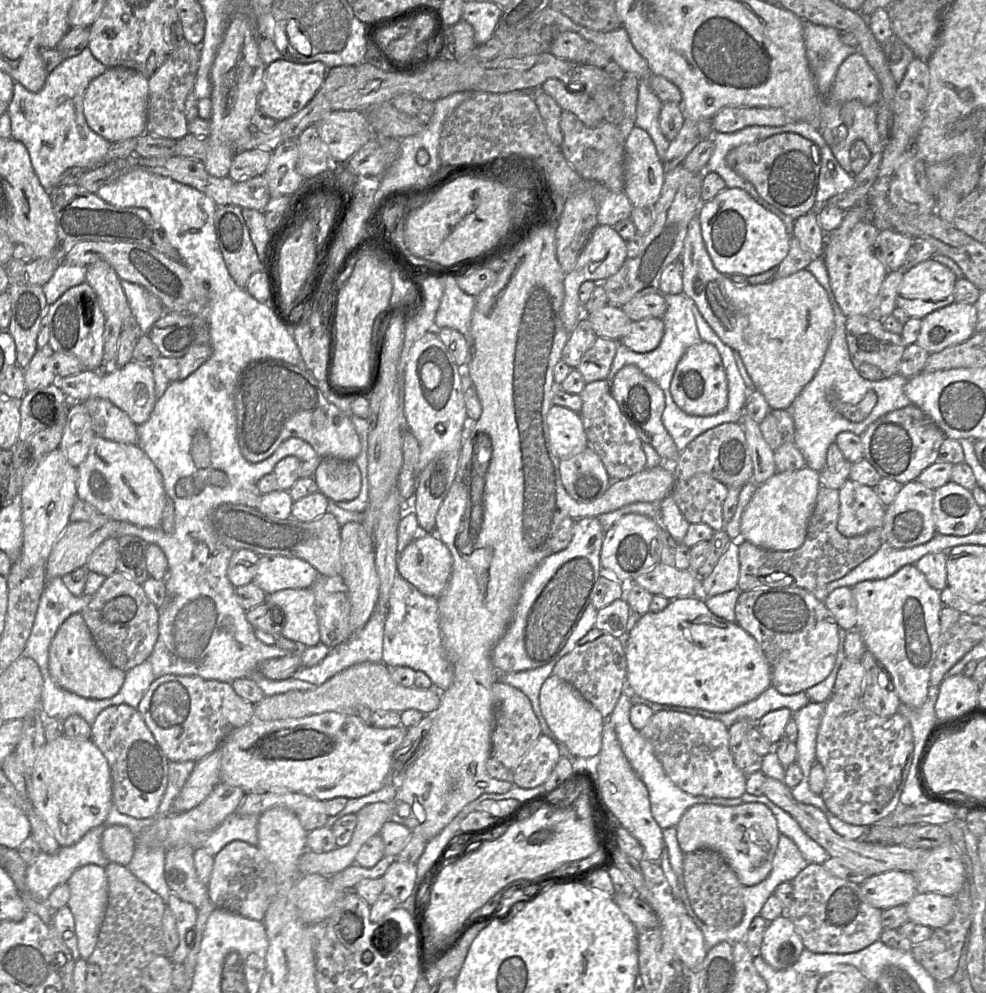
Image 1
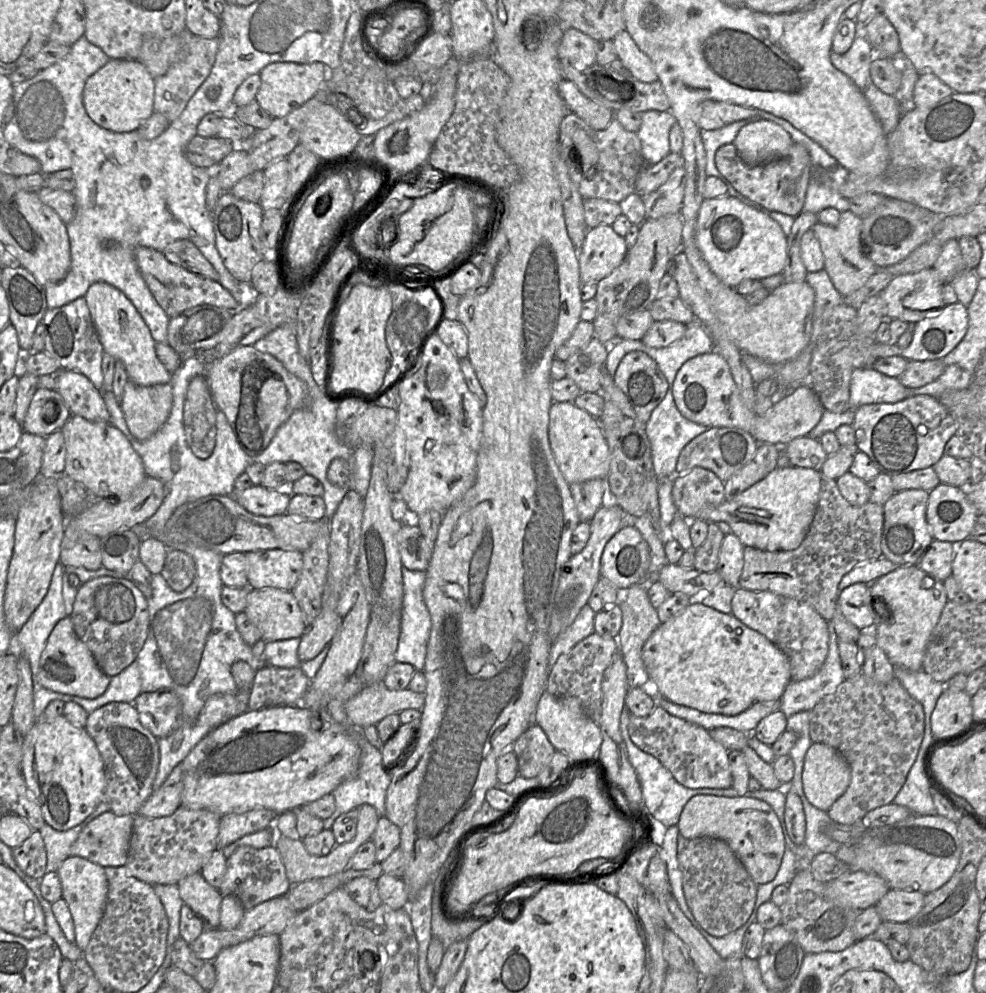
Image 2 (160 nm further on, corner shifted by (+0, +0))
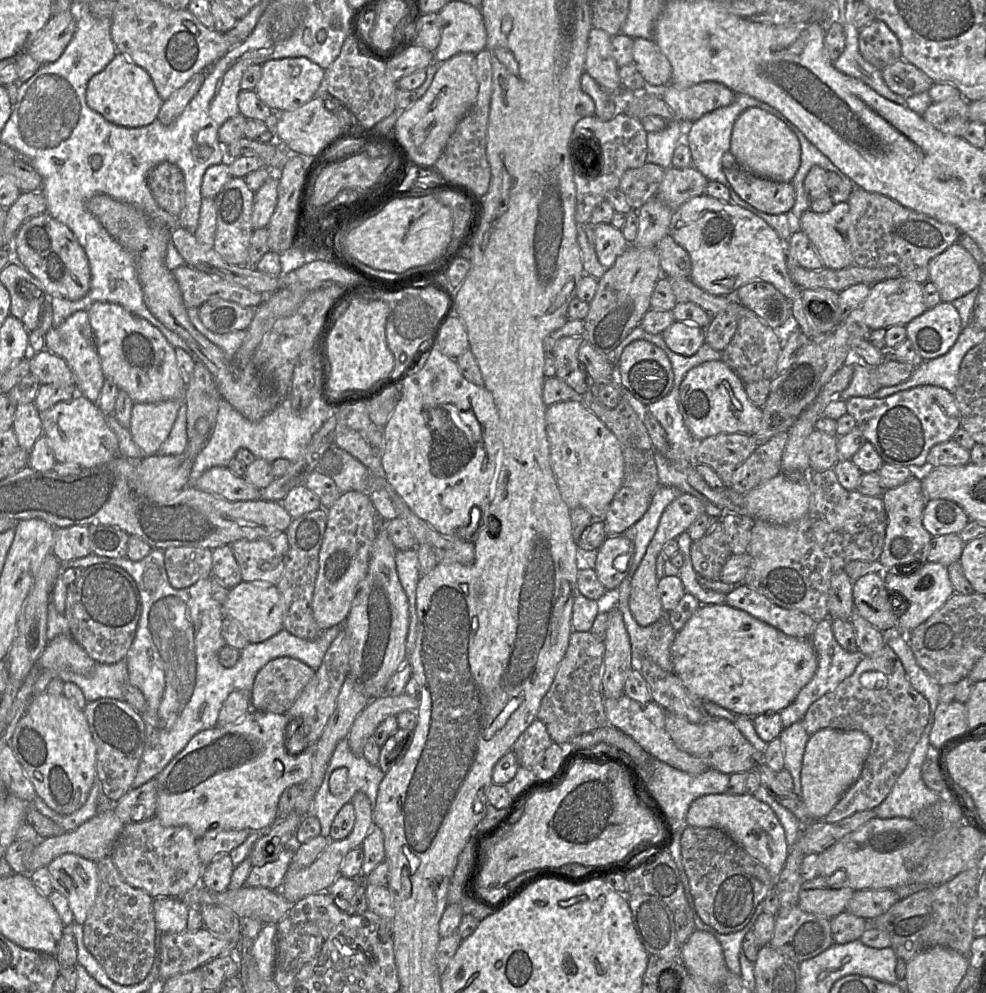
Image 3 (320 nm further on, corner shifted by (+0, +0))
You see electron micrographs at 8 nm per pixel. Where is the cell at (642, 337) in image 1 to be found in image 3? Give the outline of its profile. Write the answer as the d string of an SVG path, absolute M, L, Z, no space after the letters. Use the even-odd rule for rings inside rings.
M675 321L661 335L670 350L685 357L696 354L706 341L706 330L688 322Z

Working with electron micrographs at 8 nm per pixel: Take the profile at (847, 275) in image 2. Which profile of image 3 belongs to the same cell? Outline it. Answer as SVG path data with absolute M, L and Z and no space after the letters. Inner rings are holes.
M841 202L827 213L816 213L809 209L801 216L801 230L812 242L824 268L841 270L854 264L848 240L849 210L848 202Z

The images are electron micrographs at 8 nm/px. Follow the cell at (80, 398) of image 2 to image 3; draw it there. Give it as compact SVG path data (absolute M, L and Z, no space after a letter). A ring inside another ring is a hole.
M43 349L24 358L29 359L30 372L38 377L41 384L75 387L73 373L60 356Z

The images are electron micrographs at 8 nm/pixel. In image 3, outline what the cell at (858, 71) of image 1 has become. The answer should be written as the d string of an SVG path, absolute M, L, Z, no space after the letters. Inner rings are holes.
M904 59L887 66L881 73L888 88L905 98L928 92L933 83L938 83Z

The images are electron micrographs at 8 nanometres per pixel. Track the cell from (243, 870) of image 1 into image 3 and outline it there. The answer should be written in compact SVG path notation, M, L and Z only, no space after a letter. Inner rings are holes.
M291 844L280 852L275 861L263 866L252 866L245 885L270 890L280 889L283 879L290 868L297 845Z

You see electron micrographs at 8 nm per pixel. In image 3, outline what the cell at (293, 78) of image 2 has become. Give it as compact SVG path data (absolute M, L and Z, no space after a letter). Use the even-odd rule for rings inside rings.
M306 57L268 60L261 65L261 77L254 91L273 112L295 110L315 97L324 73L325 69Z

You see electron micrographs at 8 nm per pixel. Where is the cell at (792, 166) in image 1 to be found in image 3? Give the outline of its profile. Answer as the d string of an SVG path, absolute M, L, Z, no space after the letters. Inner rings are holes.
M731 151L722 158L723 172L742 200L770 215L787 214L795 205L796 192L791 183L776 182L745 171Z

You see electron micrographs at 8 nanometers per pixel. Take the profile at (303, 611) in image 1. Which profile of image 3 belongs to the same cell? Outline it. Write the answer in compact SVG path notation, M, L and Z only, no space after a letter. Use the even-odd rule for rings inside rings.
M241 581L229 590L222 604L224 617L233 620L242 630L249 643L260 643L283 630L283 600L273 584Z

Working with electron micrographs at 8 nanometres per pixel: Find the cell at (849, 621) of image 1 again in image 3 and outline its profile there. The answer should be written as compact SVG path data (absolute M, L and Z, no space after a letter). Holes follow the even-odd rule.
M882 571L870 572L855 580L852 594L854 609L885 635L895 631L900 610L905 612L908 609L908 603L903 602L899 597L895 597L895 592L892 593L894 600L889 601L889 592L884 584Z

